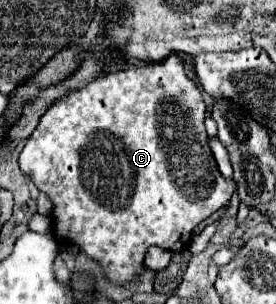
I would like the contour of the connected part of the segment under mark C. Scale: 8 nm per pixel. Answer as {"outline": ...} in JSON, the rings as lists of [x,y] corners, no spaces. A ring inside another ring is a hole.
{"outline":[[[171,54],[169,58],[165,58],[163,62],[155,62],[155,64],[145,64],[145,66],[131,66],[127,70],[115,72],[115,74],[107,74],[103,78],[95,78],[93,82],[89,82],[87,86],[73,90],[67,98],[55,102],[39,120],[39,126],[35,128],[35,132],[29,136],[25,148],[19,154],[19,168],[23,174],[27,174],[35,186],[45,192],[51,202],[53,202],[53,226],[55,226],[55,234],[59,238],[69,238],[71,242],[75,242],[87,256],[95,258],[101,262],[101,266],[107,272],[107,278],[111,282],[117,284],[125,284],[131,282],[143,268],[143,258],[149,246],[159,246],[171,252],[177,250],[185,250],[191,242],[191,232],[193,228],[203,222],[205,218],[209,218],[213,212],[217,212],[219,208],[227,206],[231,194],[235,192],[237,184],[233,180],[225,180],[217,168],[217,162],[211,154],[209,148],[209,138],[205,132],[205,102],[201,96],[199,86],[185,74],[183,70],[183,58],[179,54]]]}

